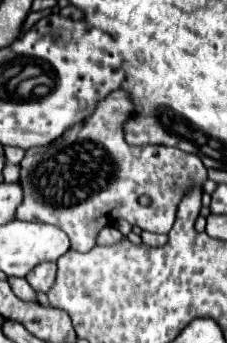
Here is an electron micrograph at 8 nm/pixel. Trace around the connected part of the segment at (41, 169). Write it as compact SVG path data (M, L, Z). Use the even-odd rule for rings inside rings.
M116 89L108 93L102 101L96 103L96 109L80 123L72 125L60 139L52 141L46 147L28 149L22 163L20 163L20 185L24 191L24 199L16 209L16 219L20 221L40 221L54 225L66 231L70 239L70 249L74 251L90 251L96 245L98 233L106 227L116 223L118 219L126 219L130 225L140 227L142 231L152 233L168 233L174 217L176 207L182 195L194 185L202 185L206 179L206 167L198 155L184 153L176 147L166 145L128 145L122 135L122 123L130 115L132 103L128 93ZM140 195L148 195L152 203L142 207L138 203Z

